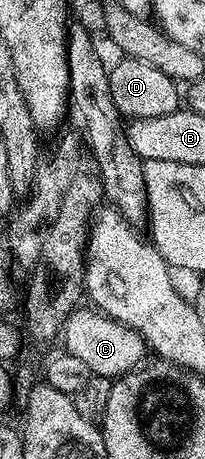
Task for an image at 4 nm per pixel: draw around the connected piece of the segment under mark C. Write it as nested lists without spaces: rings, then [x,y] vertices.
[[[95,308],[80,309],[73,309],[62,323],[63,349],[70,356],[78,356],[78,360],[83,360],[92,375],[115,380],[145,361],[146,347],[139,334],[134,333],[128,326],[107,318]]]

